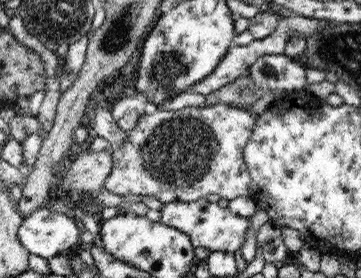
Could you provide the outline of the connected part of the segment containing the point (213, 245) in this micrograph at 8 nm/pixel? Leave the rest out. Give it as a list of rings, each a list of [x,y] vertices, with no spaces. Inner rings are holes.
[[[205,198],[192,202],[165,204],[161,213],[163,225],[182,231],[190,239],[192,245],[205,247],[211,252],[221,251],[234,254],[240,251],[250,228],[248,217],[232,213],[228,207],[220,207],[218,203],[210,203]]]

